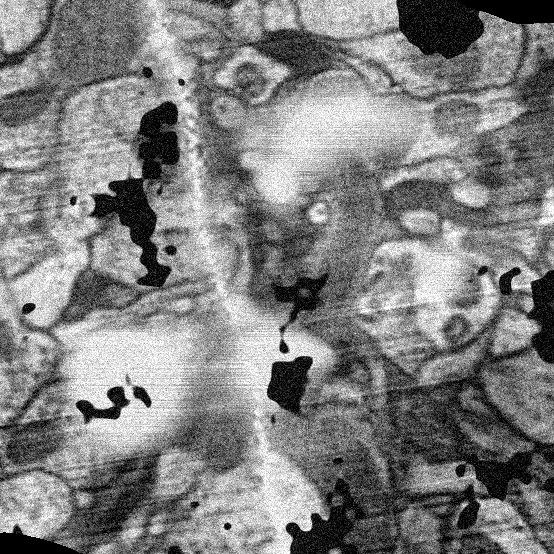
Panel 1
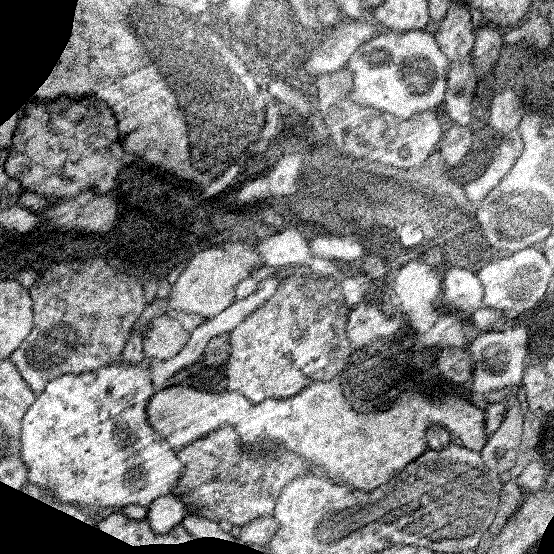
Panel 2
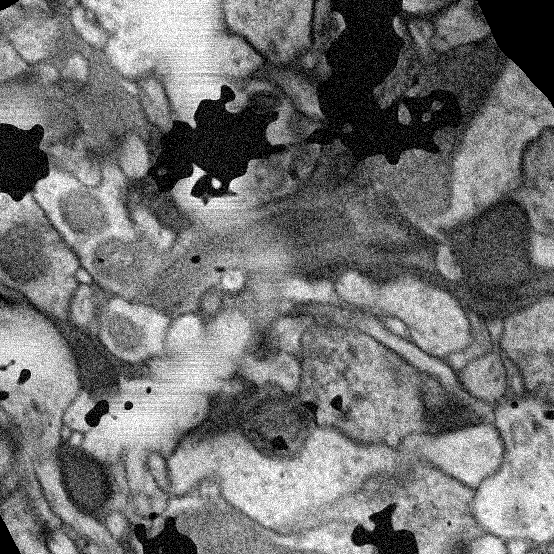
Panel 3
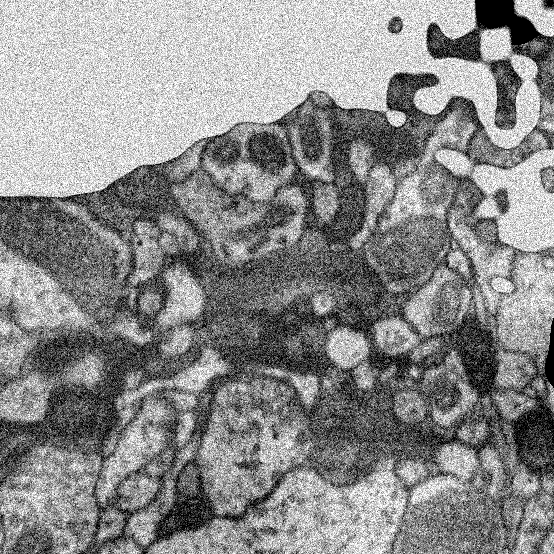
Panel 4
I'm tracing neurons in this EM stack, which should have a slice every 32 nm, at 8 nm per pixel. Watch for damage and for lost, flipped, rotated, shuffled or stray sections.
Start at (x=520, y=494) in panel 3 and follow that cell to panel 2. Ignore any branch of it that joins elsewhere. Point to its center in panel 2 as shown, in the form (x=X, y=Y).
(x=86, y=441)

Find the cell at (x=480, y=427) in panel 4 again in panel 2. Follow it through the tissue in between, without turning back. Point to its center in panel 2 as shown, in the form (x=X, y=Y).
(x=493, y=414)

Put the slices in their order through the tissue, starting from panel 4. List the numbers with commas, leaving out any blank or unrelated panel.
4, 1, 2, 3

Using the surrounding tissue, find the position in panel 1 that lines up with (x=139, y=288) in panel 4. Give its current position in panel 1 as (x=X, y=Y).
(x=311, y=396)

